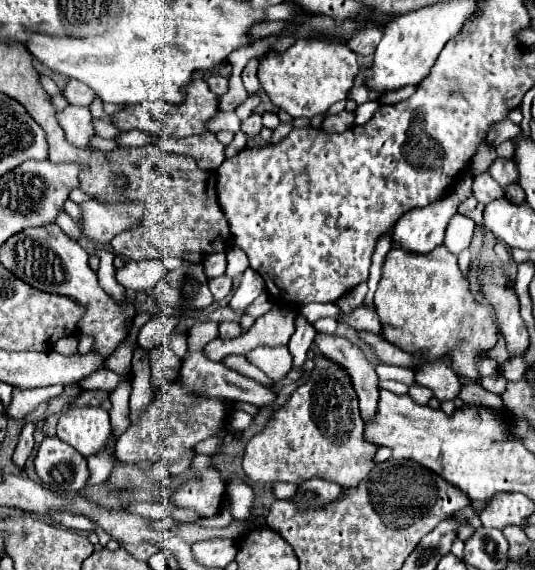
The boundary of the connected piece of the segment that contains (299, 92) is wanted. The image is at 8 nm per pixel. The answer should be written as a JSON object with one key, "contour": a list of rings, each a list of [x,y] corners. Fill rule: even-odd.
{"contour":[[[315,37],[297,39],[297,43],[285,53],[267,53],[259,59],[261,87],[269,95],[271,103],[289,113],[293,119],[323,115],[333,103],[347,99],[357,73],[357,55],[347,45],[337,45]]]}

